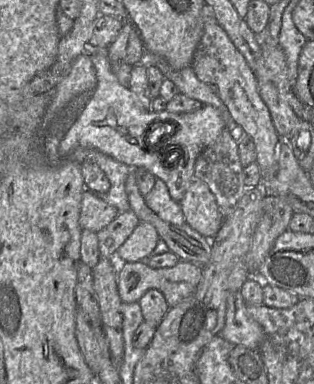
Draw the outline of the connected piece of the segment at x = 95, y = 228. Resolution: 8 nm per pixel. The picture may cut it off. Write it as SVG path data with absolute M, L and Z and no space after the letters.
M85 189L82 193L79 224L82 230L98 233L109 225L120 212L118 209Z

